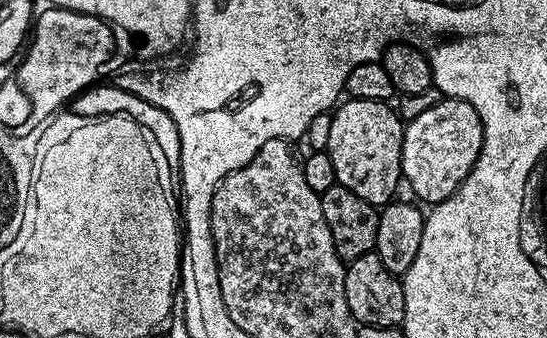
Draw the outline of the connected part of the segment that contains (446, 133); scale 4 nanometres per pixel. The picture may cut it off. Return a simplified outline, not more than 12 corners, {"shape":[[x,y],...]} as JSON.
{"shape":[[456,97],[403,126],[402,180],[434,207],[470,177],[477,111]]}

